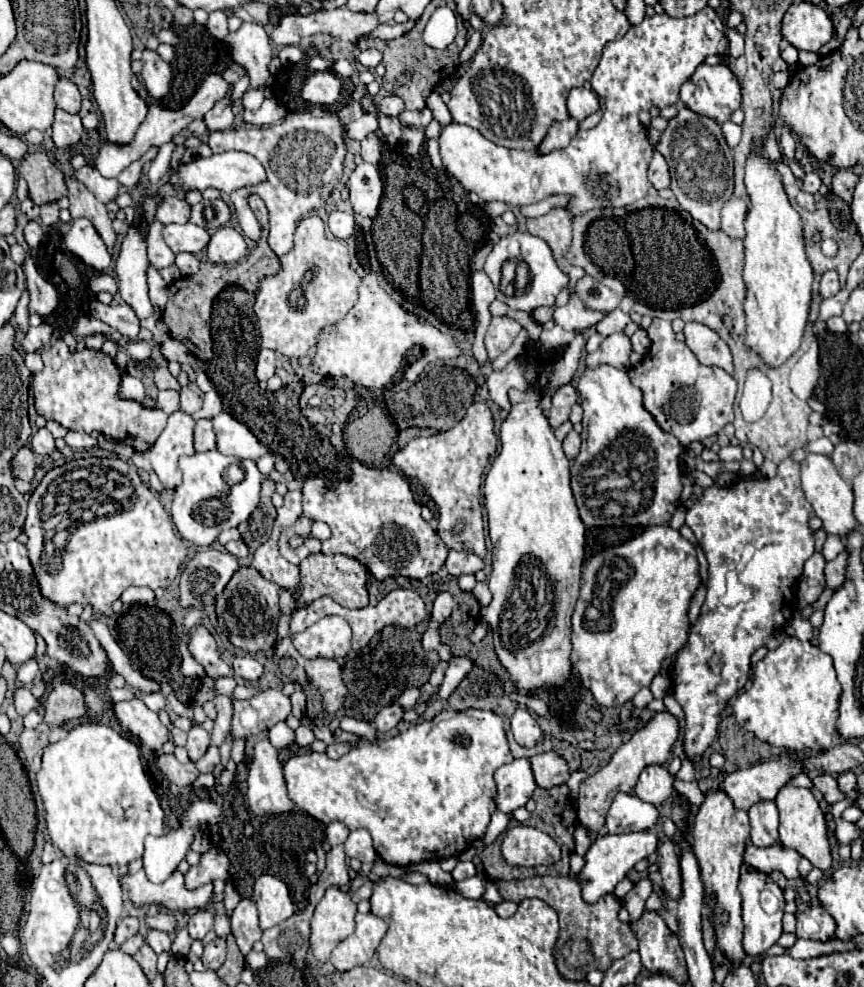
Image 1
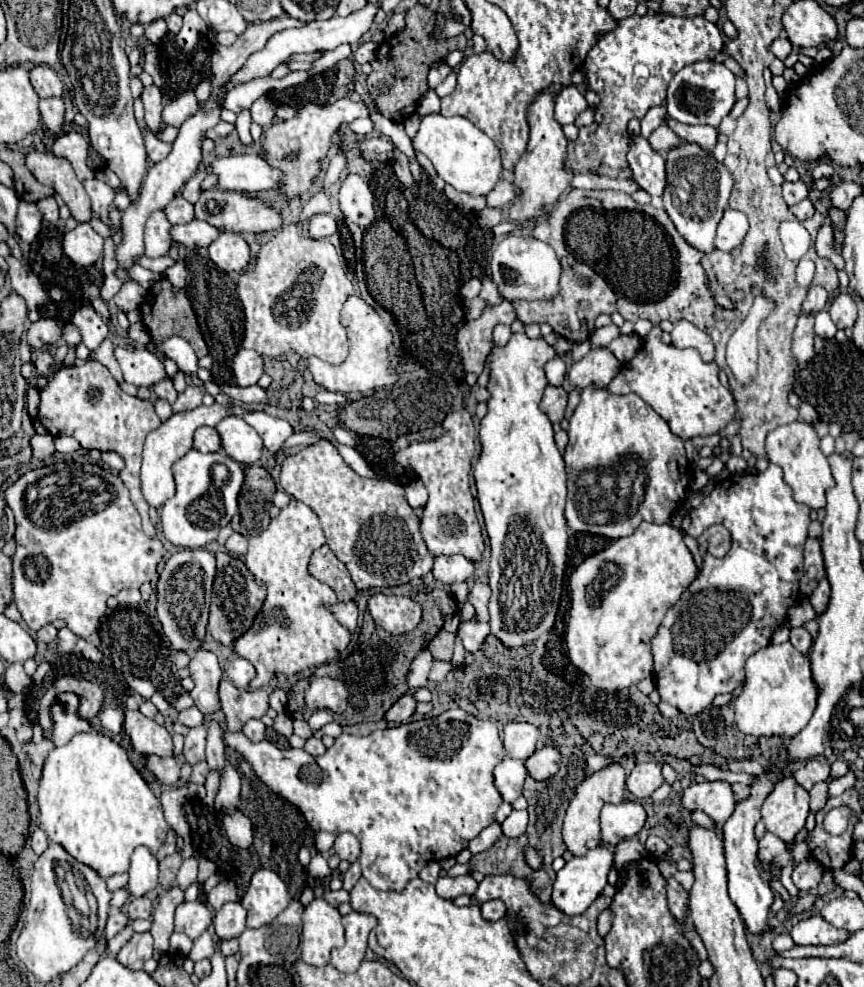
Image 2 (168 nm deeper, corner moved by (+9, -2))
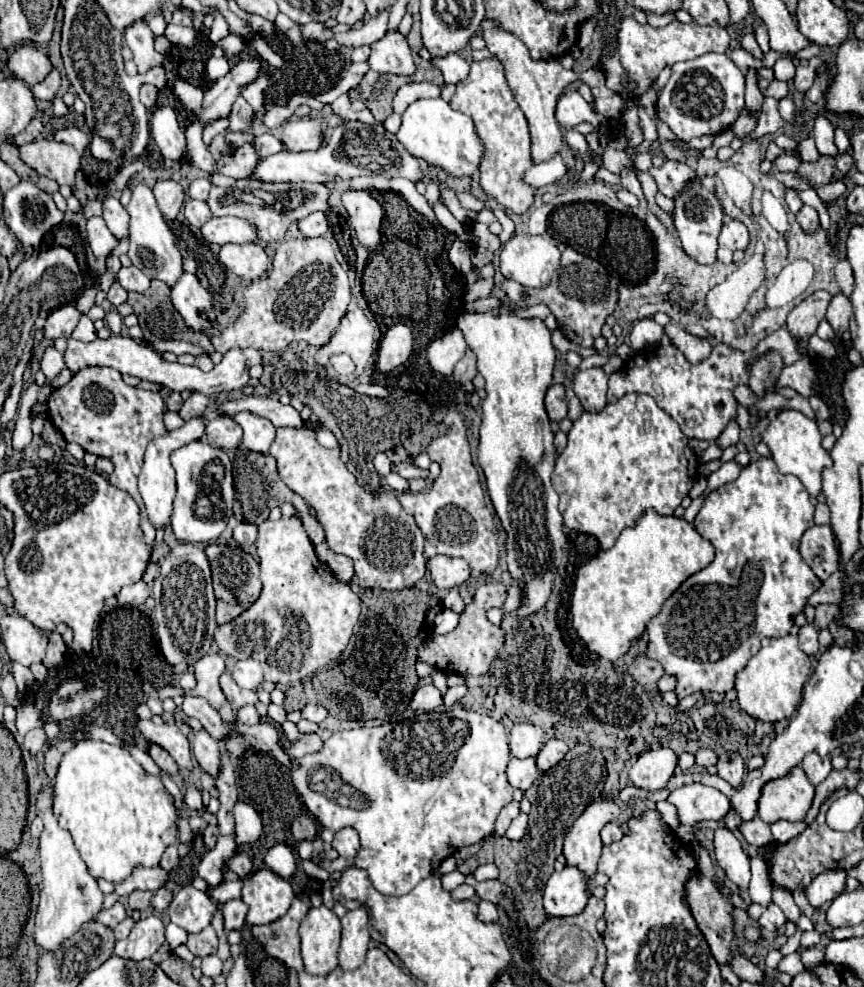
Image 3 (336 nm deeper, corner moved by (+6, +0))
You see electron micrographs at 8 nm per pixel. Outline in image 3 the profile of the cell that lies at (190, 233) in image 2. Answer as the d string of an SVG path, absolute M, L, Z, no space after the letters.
M221 216L211 218L203 228L203 238L211 244L249 244L259 242L257 230L253 230L251 222L245 222L243 218L235 216Z

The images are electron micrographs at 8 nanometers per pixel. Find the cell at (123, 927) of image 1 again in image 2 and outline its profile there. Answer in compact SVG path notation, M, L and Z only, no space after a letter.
M114 910L108 918L108 924L106 924L106 940L114 938L126 924L128 924L128 916L122 910Z

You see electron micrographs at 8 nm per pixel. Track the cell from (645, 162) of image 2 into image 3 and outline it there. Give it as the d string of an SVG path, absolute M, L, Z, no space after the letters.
M665 160L661 168L651 166L649 174L655 178L659 192L669 198L677 198L677 194L681 194L689 186L689 182L697 178L697 174L687 164L677 160Z

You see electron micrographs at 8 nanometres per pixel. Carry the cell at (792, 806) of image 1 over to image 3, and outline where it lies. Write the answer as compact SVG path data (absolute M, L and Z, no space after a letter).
M795 766L783 778L767 782L761 790L757 816L773 824L777 820L803 820L811 808L815 786L809 782L801 766Z

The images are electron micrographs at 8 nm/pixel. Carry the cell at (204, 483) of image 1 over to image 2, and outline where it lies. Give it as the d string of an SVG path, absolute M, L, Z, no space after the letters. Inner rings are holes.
M190 450L184 458L180 458L174 466L174 480L176 480L176 494L166 500L166 504L160 508L160 522L164 536L174 544L182 548L204 548L210 544L218 530L228 526L232 516L238 512L238 496L244 484L244 468L228 458L222 450L212 454L202 454L198 450ZM224 464L228 468L228 478L222 486L214 484L212 478L212 466Z

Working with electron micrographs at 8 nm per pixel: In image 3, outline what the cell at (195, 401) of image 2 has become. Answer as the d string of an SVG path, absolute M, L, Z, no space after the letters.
M193 392L185 402L183 402L183 406L181 406L181 410L179 410L179 416L183 418L183 420L189 420L189 418L197 418L197 416L201 416L203 414L203 410L207 408L207 396L203 396L203 394L199 394L199 392Z

